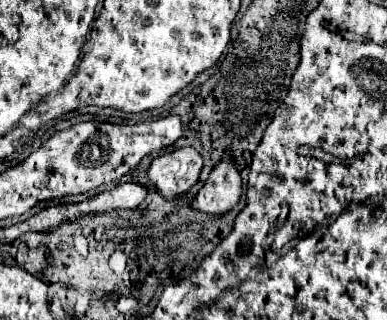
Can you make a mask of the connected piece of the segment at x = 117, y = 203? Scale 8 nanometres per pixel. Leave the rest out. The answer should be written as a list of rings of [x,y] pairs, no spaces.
[[[124,183],[116,189],[106,191],[104,195],[98,195],[92,201],[92,209],[96,213],[108,213],[114,209],[136,209],[146,199],[146,189],[136,183]]]

